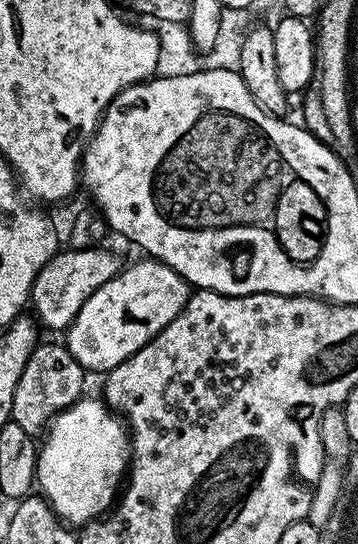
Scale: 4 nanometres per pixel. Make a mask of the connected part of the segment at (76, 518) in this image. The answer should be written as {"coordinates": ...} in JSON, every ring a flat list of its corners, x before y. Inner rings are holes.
{"coordinates":[[88,399,77,400,65,412,55,416,48,425,46,435,36,453,35,487,39,495,44,497,48,507,68,526,83,526,103,517,113,507,130,467,132,441,127,423,109,408,103,399]]}

